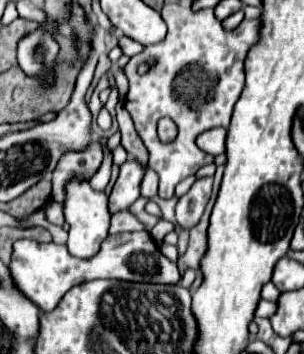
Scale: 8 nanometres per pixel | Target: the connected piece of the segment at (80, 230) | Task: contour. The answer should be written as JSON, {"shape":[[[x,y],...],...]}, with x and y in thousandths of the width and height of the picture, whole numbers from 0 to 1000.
{"shape":[[[227,503],[227,514],[214,520],[214,565],[207,565],[207,605],[214,621],[227,633],[227,678],[220,678],[220,701],[240,723],[260,729],[293,729],[306,723],[332,684],[352,672],[352,650],[359,650],[359,605],[355,554],[339,542],[319,542],[299,531],[286,503]]]}

